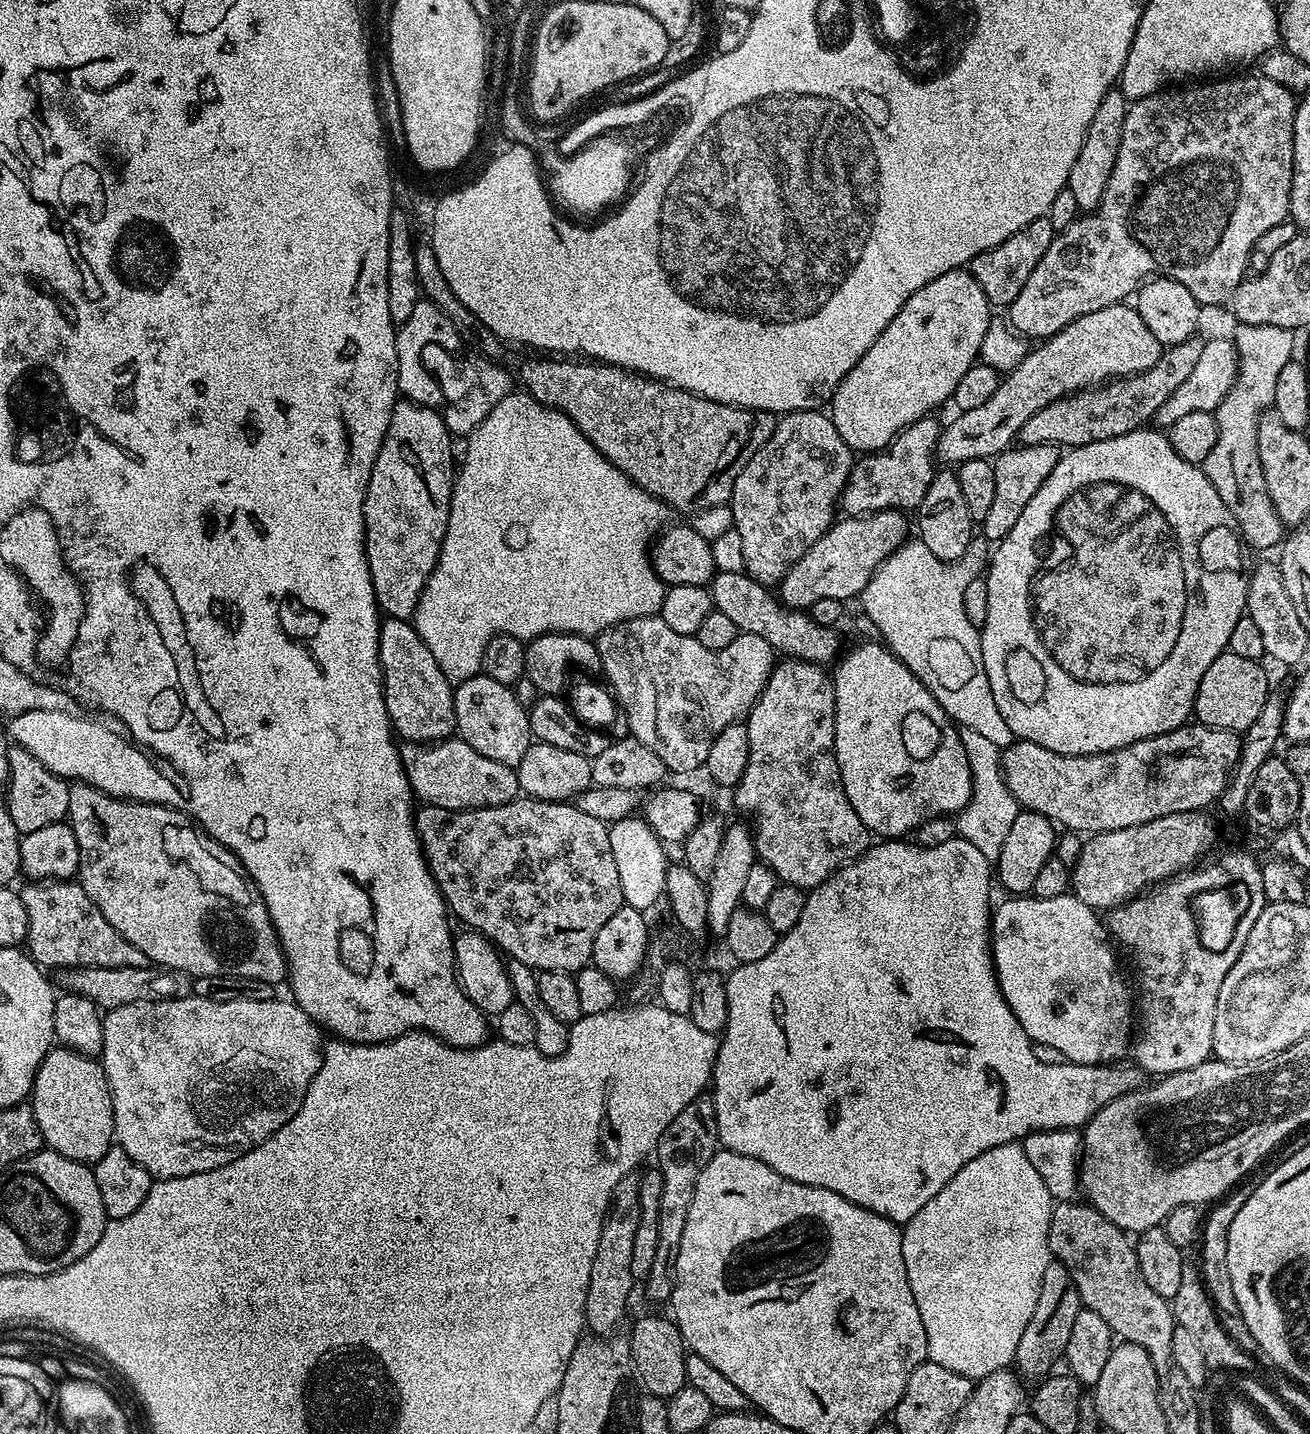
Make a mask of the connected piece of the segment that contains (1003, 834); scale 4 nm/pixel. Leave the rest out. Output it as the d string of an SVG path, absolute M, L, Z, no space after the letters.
M969 727L957 729L959 741L967 754L967 762L971 770L971 800L963 810L957 813L957 835L981 851L989 862L995 862L1002 852L1002 845L1010 834L1010 828L1020 811L1019 804L1005 784L1003 769L1000 767L1002 750L994 742L975 733Z

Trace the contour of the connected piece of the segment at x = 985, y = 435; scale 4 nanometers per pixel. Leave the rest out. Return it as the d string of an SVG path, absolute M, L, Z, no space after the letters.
M1128 302L1082 314L1082 318L1037 344L1040 345L1029 350L1022 362L999 381L994 394L982 406L954 415L949 424L941 427L934 453L937 461L959 466L974 458L992 460L1019 437L1022 426L1042 406L1050 406L1050 402L1071 392L1083 392L1109 380L1150 370L1162 351L1150 326L1142 322L1139 312Z

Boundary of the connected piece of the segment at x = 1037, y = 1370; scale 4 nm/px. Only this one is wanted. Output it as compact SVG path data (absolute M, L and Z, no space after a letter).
M1053 1258L1042 1273L1042 1290L1038 1290L1038 1302L1034 1306L1034 1314L1030 1322L1026 1322L1026 1330L1022 1330L1022 1339L1018 1341L1014 1368L1025 1381L1039 1381L1055 1369L1052 1367L1055 1366L1056 1360L1058 1364L1063 1357L1066 1342L1070 1342L1074 1318L1078 1318L1081 1307L1078 1290L1066 1266Z

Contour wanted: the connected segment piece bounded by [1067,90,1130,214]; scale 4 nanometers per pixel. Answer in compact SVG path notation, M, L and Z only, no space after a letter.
M1118 90L1107 92L1098 102L1098 110L1090 121L1090 130L1086 130L1086 142L1082 142L1082 150L1078 150L1078 159L1070 169L1068 189L1078 202L1081 213L1095 213L1102 202L1102 194L1106 194L1106 182L1110 182L1110 170L1114 170L1114 162L1118 162L1118 146L1122 146L1122 126L1126 122L1129 100Z

